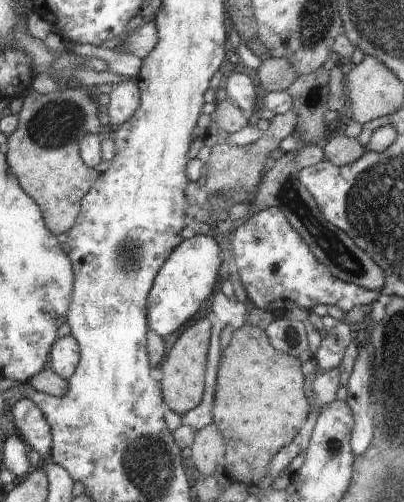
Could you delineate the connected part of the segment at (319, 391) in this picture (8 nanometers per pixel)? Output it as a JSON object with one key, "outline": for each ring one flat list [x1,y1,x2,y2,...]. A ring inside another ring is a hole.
{"outline":[[338,368,328,372,315,371,311,376,314,383,312,399,309,400,310,410,296,439,296,442,300,445,301,452,309,446,309,440,319,417,319,412,332,401,337,400,336,393,340,385,339,377]]}

